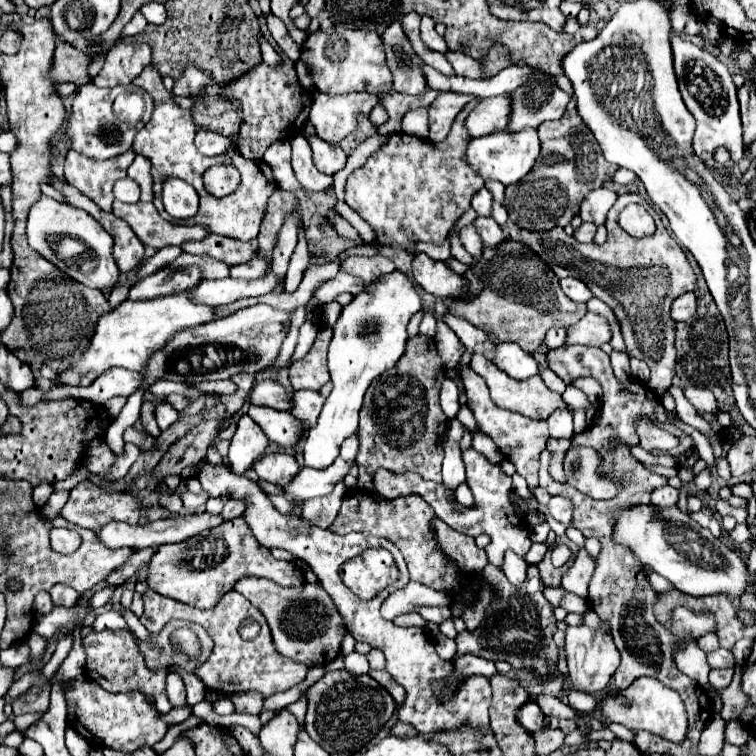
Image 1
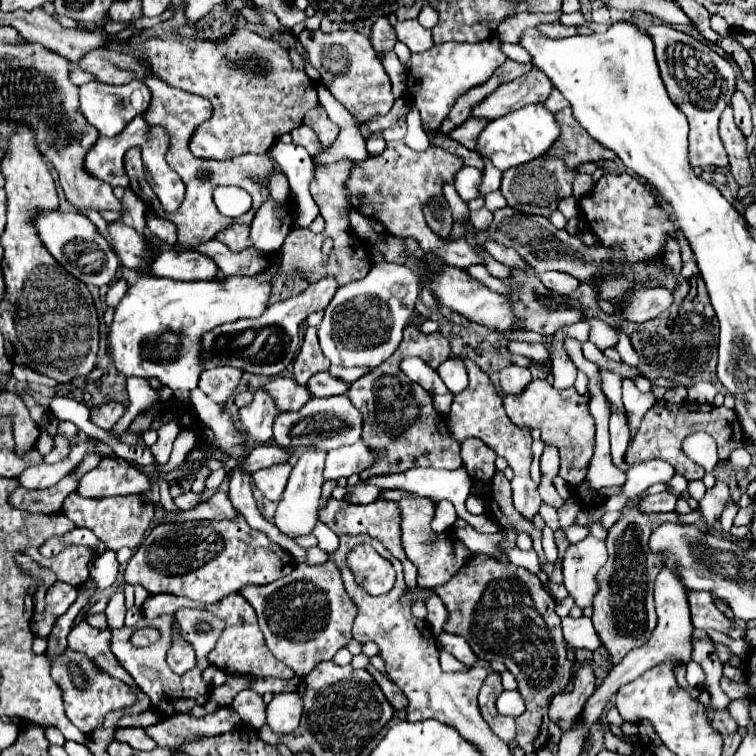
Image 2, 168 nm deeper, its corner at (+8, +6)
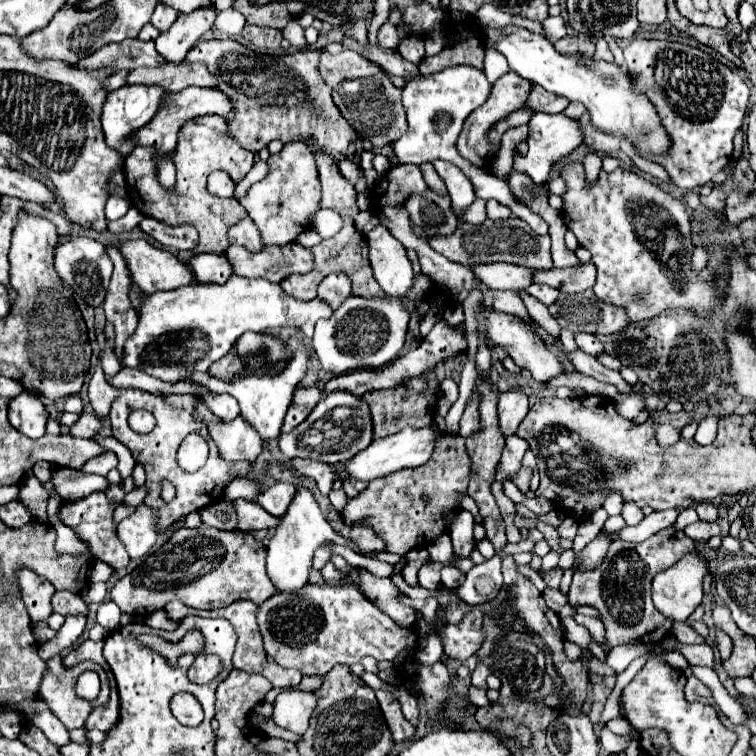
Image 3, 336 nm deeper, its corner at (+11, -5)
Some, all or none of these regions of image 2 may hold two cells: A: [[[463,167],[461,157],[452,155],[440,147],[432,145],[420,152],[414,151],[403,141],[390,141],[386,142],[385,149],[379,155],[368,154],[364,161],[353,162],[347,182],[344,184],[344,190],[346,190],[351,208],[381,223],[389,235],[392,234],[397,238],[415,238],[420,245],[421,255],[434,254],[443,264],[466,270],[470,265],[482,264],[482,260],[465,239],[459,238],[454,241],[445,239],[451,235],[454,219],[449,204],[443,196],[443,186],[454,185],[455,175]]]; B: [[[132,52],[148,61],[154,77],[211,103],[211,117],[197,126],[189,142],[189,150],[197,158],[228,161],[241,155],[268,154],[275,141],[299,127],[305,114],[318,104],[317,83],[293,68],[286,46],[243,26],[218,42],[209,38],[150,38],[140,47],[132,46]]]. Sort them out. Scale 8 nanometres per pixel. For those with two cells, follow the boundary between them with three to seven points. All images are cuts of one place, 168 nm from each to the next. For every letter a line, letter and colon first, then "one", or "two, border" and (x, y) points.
A: two, border (442, 196), (433, 196), (422, 207), (422, 212), (426, 223), (444, 238)
B: one

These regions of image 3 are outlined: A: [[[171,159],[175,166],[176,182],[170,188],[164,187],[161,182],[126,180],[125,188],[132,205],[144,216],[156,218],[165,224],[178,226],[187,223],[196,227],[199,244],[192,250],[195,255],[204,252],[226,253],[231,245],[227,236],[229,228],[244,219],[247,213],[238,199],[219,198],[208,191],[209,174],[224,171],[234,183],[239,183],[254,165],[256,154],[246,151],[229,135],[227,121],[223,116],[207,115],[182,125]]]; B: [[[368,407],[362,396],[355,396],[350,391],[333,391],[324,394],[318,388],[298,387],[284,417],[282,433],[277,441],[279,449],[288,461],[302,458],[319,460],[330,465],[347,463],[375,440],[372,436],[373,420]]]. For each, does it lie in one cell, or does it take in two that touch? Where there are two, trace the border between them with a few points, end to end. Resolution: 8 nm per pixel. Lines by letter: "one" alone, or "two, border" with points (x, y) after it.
A: one
B: two, border (324, 394), (302, 421), (289, 432), (282, 433)

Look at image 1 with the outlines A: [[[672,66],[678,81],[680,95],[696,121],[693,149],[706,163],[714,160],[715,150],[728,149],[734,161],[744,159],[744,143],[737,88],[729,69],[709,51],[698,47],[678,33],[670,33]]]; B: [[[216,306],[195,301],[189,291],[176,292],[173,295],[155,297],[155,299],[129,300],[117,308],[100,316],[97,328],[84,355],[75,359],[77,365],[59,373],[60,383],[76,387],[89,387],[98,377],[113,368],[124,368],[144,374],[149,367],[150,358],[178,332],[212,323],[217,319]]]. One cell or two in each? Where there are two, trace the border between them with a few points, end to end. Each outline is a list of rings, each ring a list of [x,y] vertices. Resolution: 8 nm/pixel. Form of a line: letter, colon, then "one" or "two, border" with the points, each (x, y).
A: one
B: one

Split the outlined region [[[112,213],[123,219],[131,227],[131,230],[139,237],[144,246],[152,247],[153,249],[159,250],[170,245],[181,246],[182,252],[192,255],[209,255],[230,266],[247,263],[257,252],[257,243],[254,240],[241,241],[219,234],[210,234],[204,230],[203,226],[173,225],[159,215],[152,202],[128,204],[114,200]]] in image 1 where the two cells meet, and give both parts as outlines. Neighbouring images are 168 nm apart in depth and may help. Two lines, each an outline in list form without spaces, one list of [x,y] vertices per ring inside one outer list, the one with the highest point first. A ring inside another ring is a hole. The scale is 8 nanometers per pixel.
[[[114,200],[112,213],[123,219],[131,227],[131,230],[139,237],[144,246],[157,250],[170,245],[180,246],[185,241],[198,241],[205,238],[206,235],[210,235],[210,233],[204,230],[203,226],[173,225],[169,223],[169,221],[163,219],[163,216],[159,215],[152,202],[128,204]]]
[[[219,234],[206,235],[198,241],[185,241],[180,246],[182,252],[209,255],[230,266],[247,263],[257,252],[257,243],[254,240],[241,241]]]

